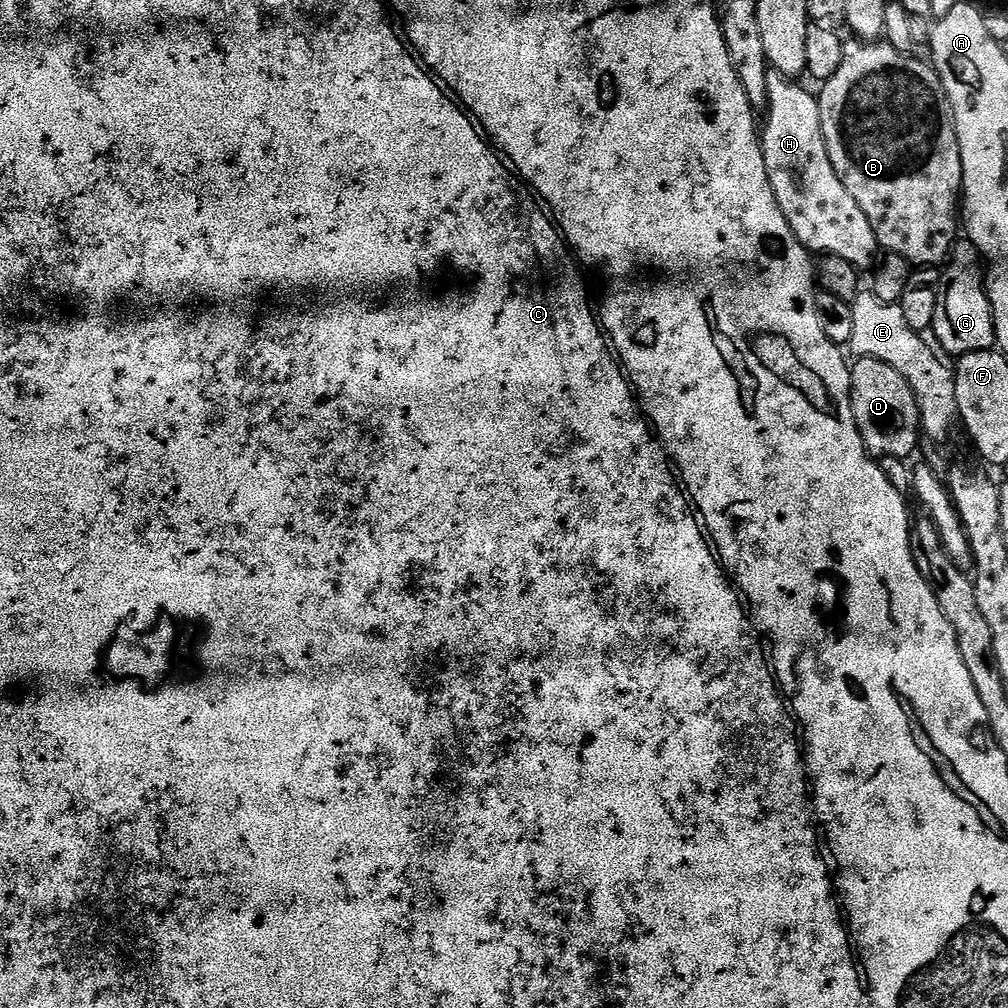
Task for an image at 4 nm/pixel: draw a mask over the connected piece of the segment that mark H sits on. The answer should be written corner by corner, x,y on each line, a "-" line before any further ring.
772,74
768,78
768,104
772,110
768,121
762,124
766,174
794,234
813,254
846,258
846,262
861,270
875,265
880,241
862,206
854,202
834,170
819,99
795,79

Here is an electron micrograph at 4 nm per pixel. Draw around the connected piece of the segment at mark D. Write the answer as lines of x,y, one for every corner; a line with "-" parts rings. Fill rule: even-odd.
868,357
855,362
851,367
852,409
864,448
875,460
908,457
915,450
921,431
920,408
917,406
913,388
906,378
888,363

